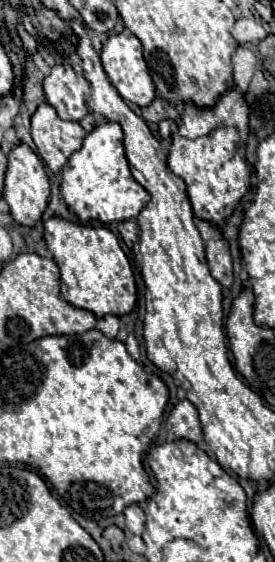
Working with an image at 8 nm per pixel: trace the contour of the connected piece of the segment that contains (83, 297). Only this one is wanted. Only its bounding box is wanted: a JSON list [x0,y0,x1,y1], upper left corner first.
[43,216,135,318]

